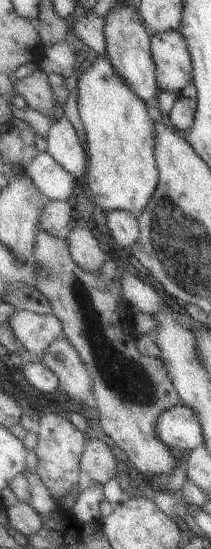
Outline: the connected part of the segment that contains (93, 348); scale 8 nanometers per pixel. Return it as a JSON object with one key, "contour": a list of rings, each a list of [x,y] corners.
{"contour":[[[36,226],[35,248],[33,248],[32,260],[36,262],[38,268],[36,269],[36,276],[34,277],[33,286],[49,301],[51,307],[51,314],[58,320],[61,325],[61,336],[67,339],[67,342],[77,351],[85,370],[89,373],[92,382],[92,397],[93,402],[95,402],[95,409],[97,414],[99,414],[99,426],[101,430],[113,440],[113,444],[118,446],[125,456],[127,456],[126,462],[130,462],[133,468],[137,469],[137,472],[141,474],[151,474],[150,476],[155,476],[153,474],[171,474],[175,468],[175,462],[177,460],[177,455],[173,451],[168,450],[168,448],[157,438],[154,431],[155,419],[168,408],[177,405],[180,402],[180,398],[176,393],[175,387],[172,382],[168,379],[166,372],[164,370],[164,364],[160,361],[160,358],[151,356],[141,356],[139,352],[135,349],[134,340],[132,334],[129,332],[123,332],[122,330],[131,330],[131,326],[125,322],[121,322],[121,318],[117,315],[117,312],[123,312],[127,310],[129,312],[129,306],[123,302],[123,297],[121,297],[121,286],[119,285],[120,270],[115,266],[115,261],[111,257],[106,258],[103,264],[100,266],[101,270],[96,274],[91,274],[81,270],[72,260],[70,254],[68,253],[68,248],[66,245],[66,240],[64,236],[51,236],[47,235]]]}

